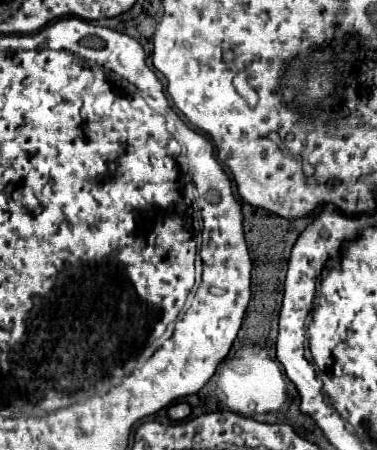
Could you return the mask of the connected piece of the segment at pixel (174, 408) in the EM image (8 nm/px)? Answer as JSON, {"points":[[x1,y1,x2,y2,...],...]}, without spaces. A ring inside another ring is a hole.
{"points":[[174,402,167,407,167,413,169,413,169,417,171,417,173,421,183,421,183,419,189,417,191,407,185,402]]}

